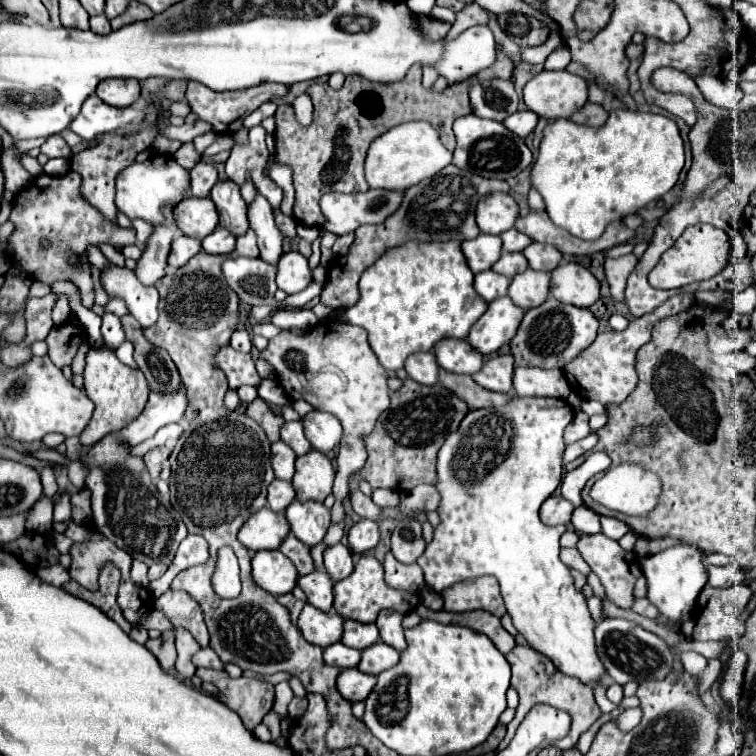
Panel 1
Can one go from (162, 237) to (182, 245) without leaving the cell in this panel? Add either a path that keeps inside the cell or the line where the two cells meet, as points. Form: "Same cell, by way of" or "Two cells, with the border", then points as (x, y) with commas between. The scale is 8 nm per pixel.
Two cells, with the border (169, 268), (168, 257), (171, 251), (171, 244), (173, 243), (173, 240), (176, 238), (176, 235), (180, 233)

